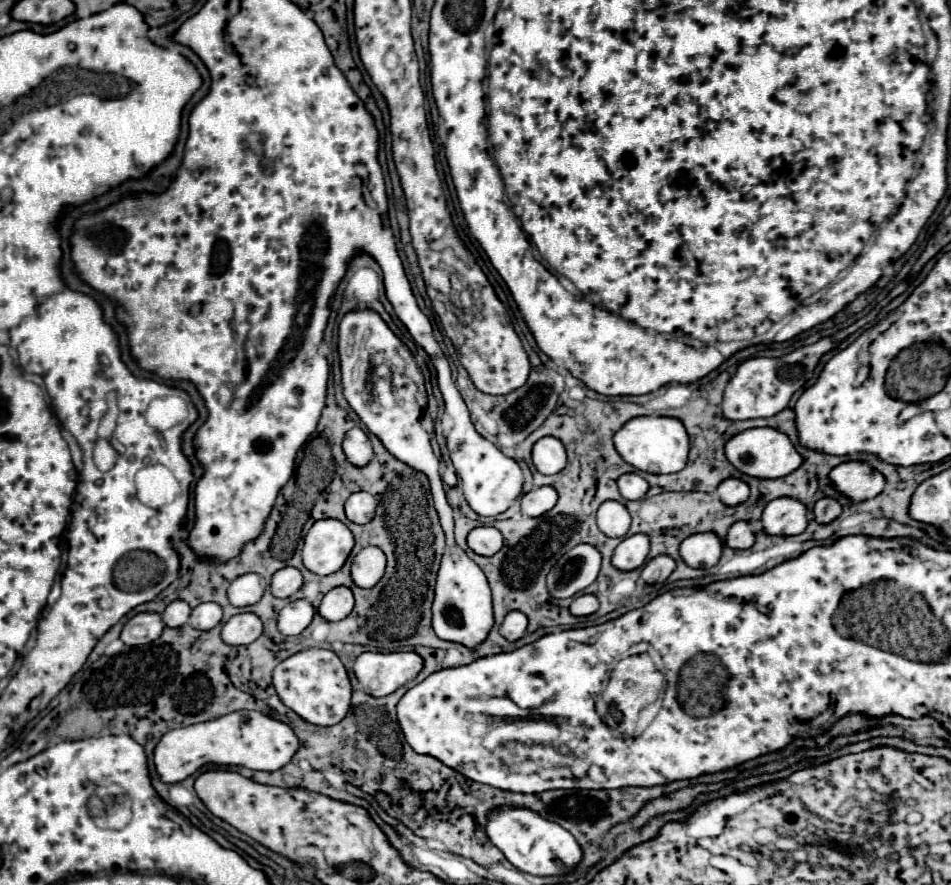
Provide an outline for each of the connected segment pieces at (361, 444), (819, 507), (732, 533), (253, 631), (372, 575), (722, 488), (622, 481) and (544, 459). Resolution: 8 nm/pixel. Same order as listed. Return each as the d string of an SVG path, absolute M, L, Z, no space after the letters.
M353 427L351 431L345 433L343 451L347 455L347 461L353 463L355 467L365 467L373 457L371 441L369 441L367 433L361 427Z
M825 497L825 499L819 499L819 501L817 501L813 513L815 513L815 521L817 521L817 523L827 525L827 523L835 521L835 519L841 515L841 505L839 505L835 499Z
M737 521L731 529L729 529L729 535L727 535L727 547L731 549L749 549L753 547L753 541L755 541L755 535L749 527L749 523L745 521Z
M241 613L241 615L235 615L231 617L223 629L221 629L221 639L227 643L227 645L247 645L247 643L253 643L263 631L263 625L261 625L261 619L255 615L255 613Z
M363 547L351 563L351 577L357 587L373 587L383 577L385 553L379 547Z
M725 479L719 487L717 487L717 495L719 499L729 505L735 507L739 503L745 503L749 499L749 485L739 481L739 479Z
M627 473L627 475L621 475L617 479L617 485L619 485L619 491L625 499L629 501L637 501L637 499L643 499L647 489L649 489L649 483L639 477L637 473Z
M543 437L533 445L533 465L543 475L559 473L567 463L565 447L555 437Z

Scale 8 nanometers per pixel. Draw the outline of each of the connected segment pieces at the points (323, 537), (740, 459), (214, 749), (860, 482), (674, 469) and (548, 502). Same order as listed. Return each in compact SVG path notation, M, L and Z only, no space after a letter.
M337 519L315 521L303 539L303 563L311 573L331 575L343 567L353 549L353 533Z
M763 427L763 429L747 429L743 433L737 433L725 443L725 457L729 463L739 469L745 475L759 477L759 479L779 479L789 473L793 473L801 463L801 455L795 451L793 443L789 441L787 435L779 433L773 427Z
M241 709L241 711L233 711L225 717L213 719L213 721L205 721L205 723L173 729L173 731L165 733L155 747L155 767L165 783L179 783L209 763L243 765L247 769L257 769L257 771L277 771L291 761L291 757L297 753L297 749L299 749L299 739L289 725L285 725L283 721L275 721L263 713Z
M847 461L837 465L833 473L829 473L829 481L841 495L851 499L853 503L873 499L885 487L885 477L873 467L859 461Z
M635 417L627 421L613 437L619 455L639 471L679 473L689 455L689 437L679 419L673 417Z
M535 487L521 497L521 513L527 517L541 517L557 503L557 491L553 487Z

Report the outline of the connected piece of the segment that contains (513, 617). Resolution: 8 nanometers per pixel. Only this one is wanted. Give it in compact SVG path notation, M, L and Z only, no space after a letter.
M511 611L501 625L501 635L507 641L517 641L523 637L525 629L527 629L527 617L521 611Z

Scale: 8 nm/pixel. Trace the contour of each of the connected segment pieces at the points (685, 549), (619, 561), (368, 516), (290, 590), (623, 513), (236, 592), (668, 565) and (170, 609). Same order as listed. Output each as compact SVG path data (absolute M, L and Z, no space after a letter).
M697 533L681 543L679 553L689 567L709 569L721 557L721 541L715 533Z
M637 533L637 535L625 537L617 545L611 563L619 571L639 569L639 567L643 567L645 559L647 559L647 553L649 553L649 539L645 535L641 535L641 533Z
M359 491L359 493L353 493L347 499L345 513L347 513L347 519L349 521L359 523L359 525L365 525L365 523L369 523L375 517L375 507L377 507L375 497L371 493Z
M283 567L273 575L271 581L271 593L275 597L291 597L295 595L303 585L303 575L295 567Z
M605 501L597 511L597 525L599 525L601 533L605 533L607 537L621 539L629 531L631 517L629 517L629 511L625 509L625 505L621 505L617 501Z
M247 573L245 577L237 577L229 585L229 603L233 607L249 607L255 605L265 591L265 581L263 577L257 577L257 573Z
M659 555L655 559L651 559L643 571L641 571L641 579L649 585L653 583L663 583L675 569L675 561L669 555Z
M173 601L167 605L163 613L163 621L167 627L181 627L187 623L189 615L191 615L191 607L185 601Z

